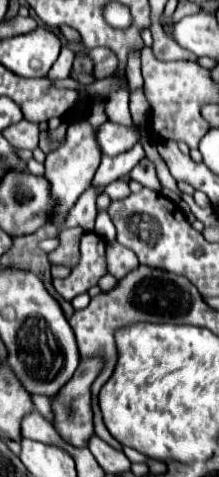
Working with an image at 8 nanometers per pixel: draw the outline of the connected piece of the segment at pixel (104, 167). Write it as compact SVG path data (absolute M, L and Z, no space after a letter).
M136 144L132 150L128 152L122 152L114 158L110 156L102 156L102 162L98 166L98 172L94 176L94 182L92 184L98 184L98 186L106 186L110 182L114 182L116 178L122 178L126 176L134 166L136 162L144 158L144 148L140 144Z

